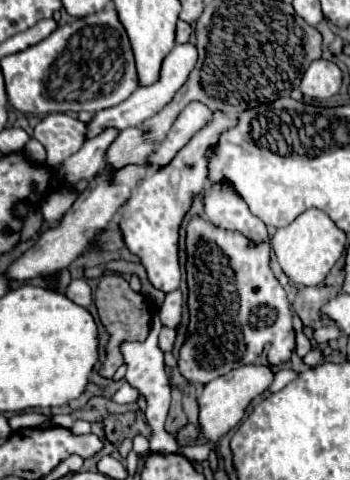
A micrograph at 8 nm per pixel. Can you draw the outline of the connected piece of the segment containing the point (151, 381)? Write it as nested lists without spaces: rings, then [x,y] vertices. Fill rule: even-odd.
[[[152,312],[152,322],[150,322],[150,334],[144,342],[130,342],[130,344],[122,344],[122,354],[124,354],[124,362],[126,362],[126,380],[140,390],[140,394],[146,398],[148,408],[146,408],[146,422],[152,430],[150,434],[150,450],[152,452],[170,452],[176,450],[178,444],[176,440],[164,430],[164,420],[170,408],[170,384],[168,384],[168,376],[164,372],[164,354],[158,348],[158,332],[160,332],[162,324],[158,322],[158,316],[154,316]]]

